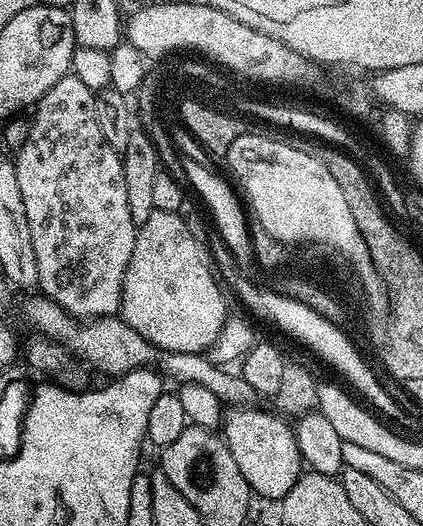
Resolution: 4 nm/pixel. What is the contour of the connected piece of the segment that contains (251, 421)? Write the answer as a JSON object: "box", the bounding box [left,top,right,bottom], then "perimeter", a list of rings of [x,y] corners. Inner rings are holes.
{"box":[221,408,305,503],"perimeter":[[[228,408],[221,419],[221,433],[252,494],[259,496],[260,493],[273,503],[279,503],[304,472],[305,462],[297,447],[294,428],[286,425],[278,412],[266,413],[255,408]]]}

